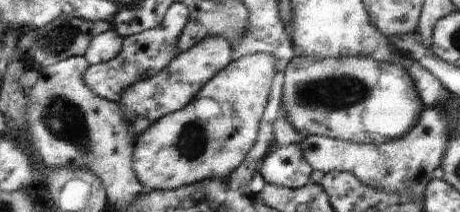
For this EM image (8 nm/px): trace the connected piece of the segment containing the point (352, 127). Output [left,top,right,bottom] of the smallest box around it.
[280,56,425,145]

